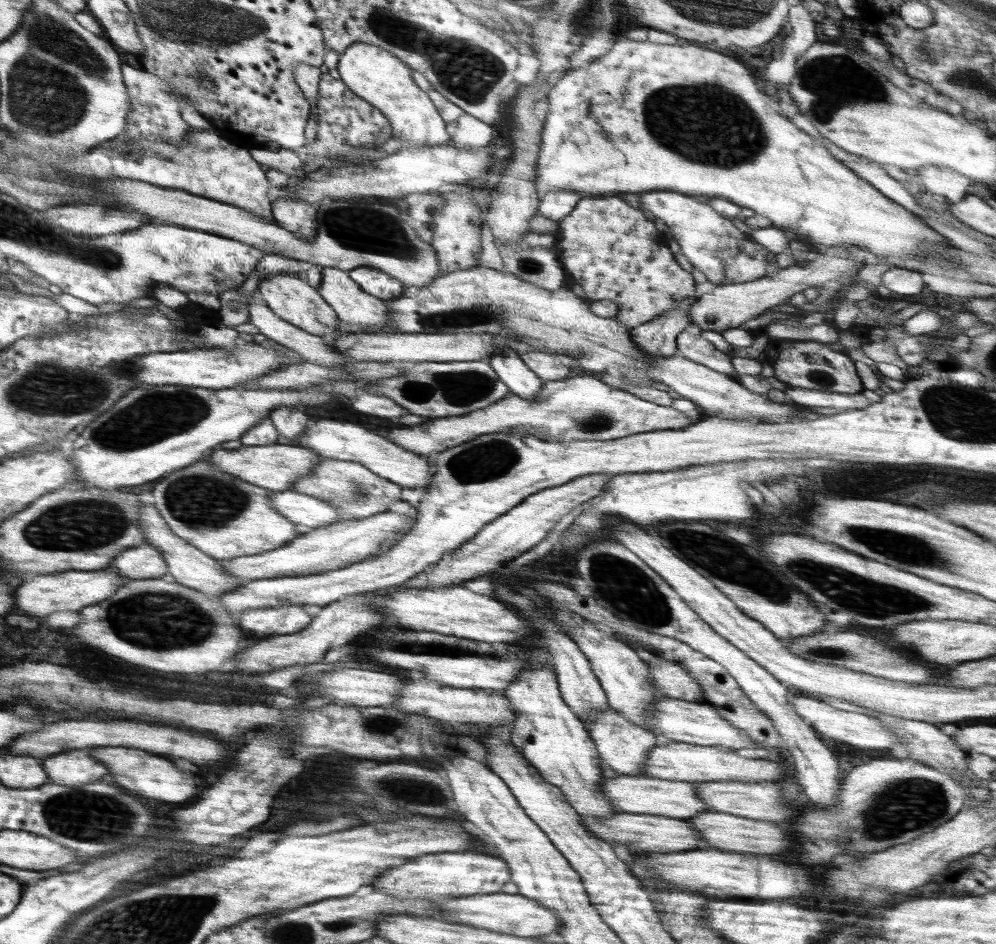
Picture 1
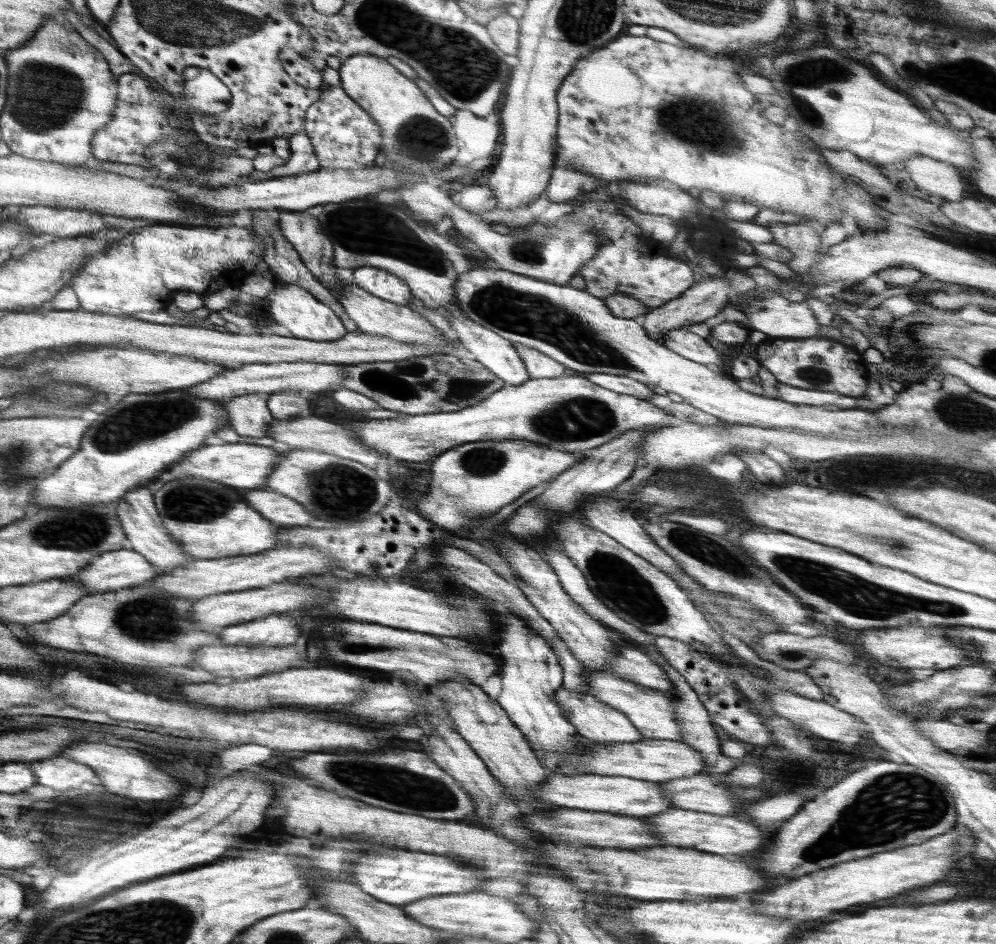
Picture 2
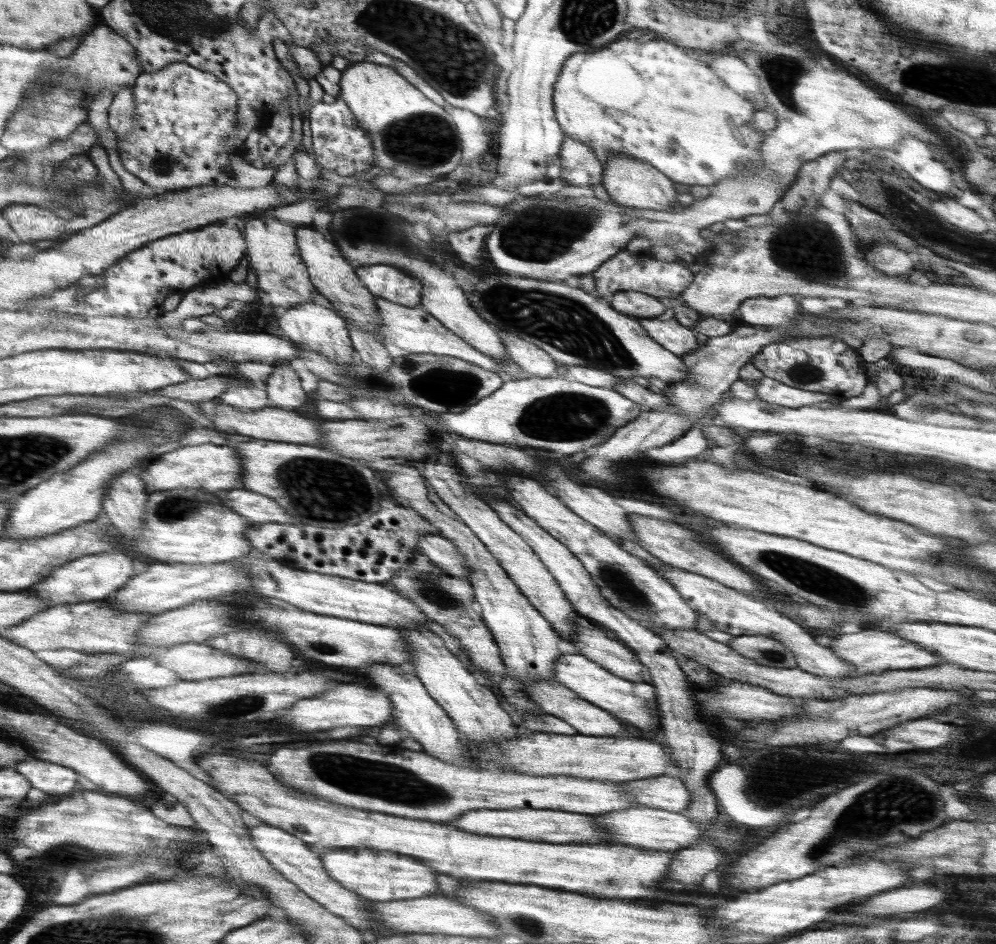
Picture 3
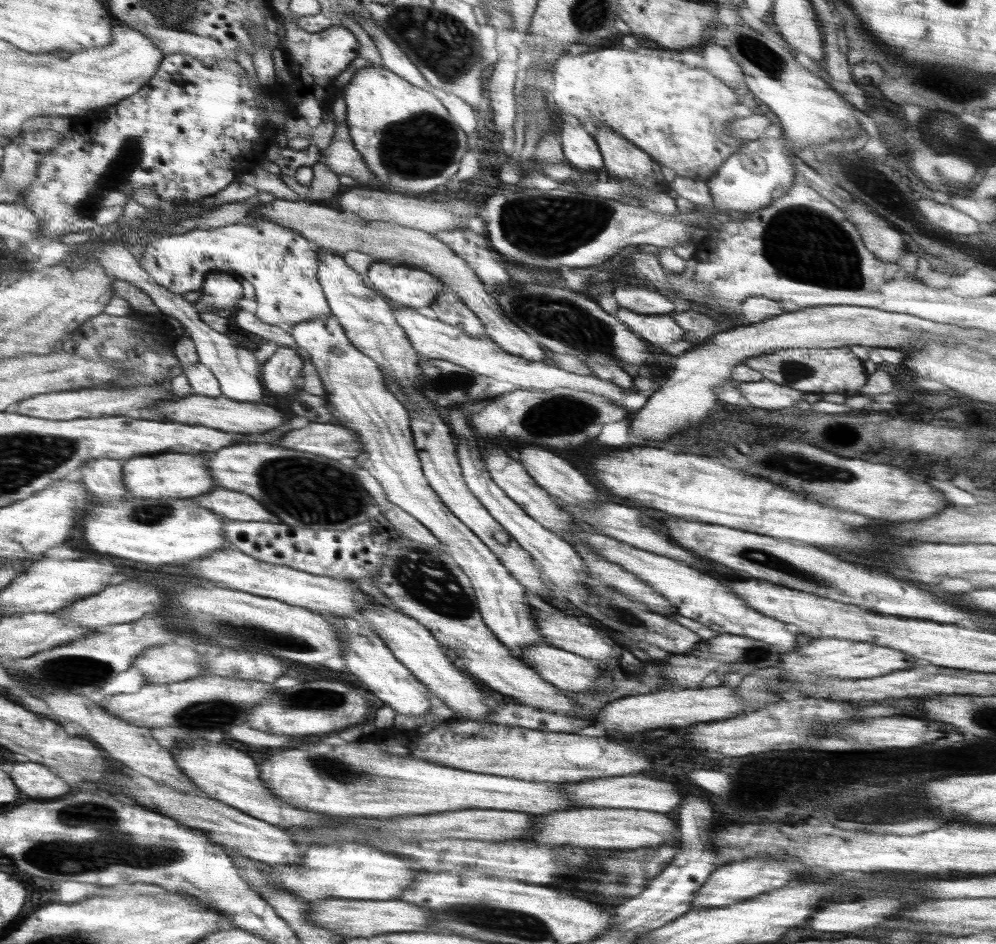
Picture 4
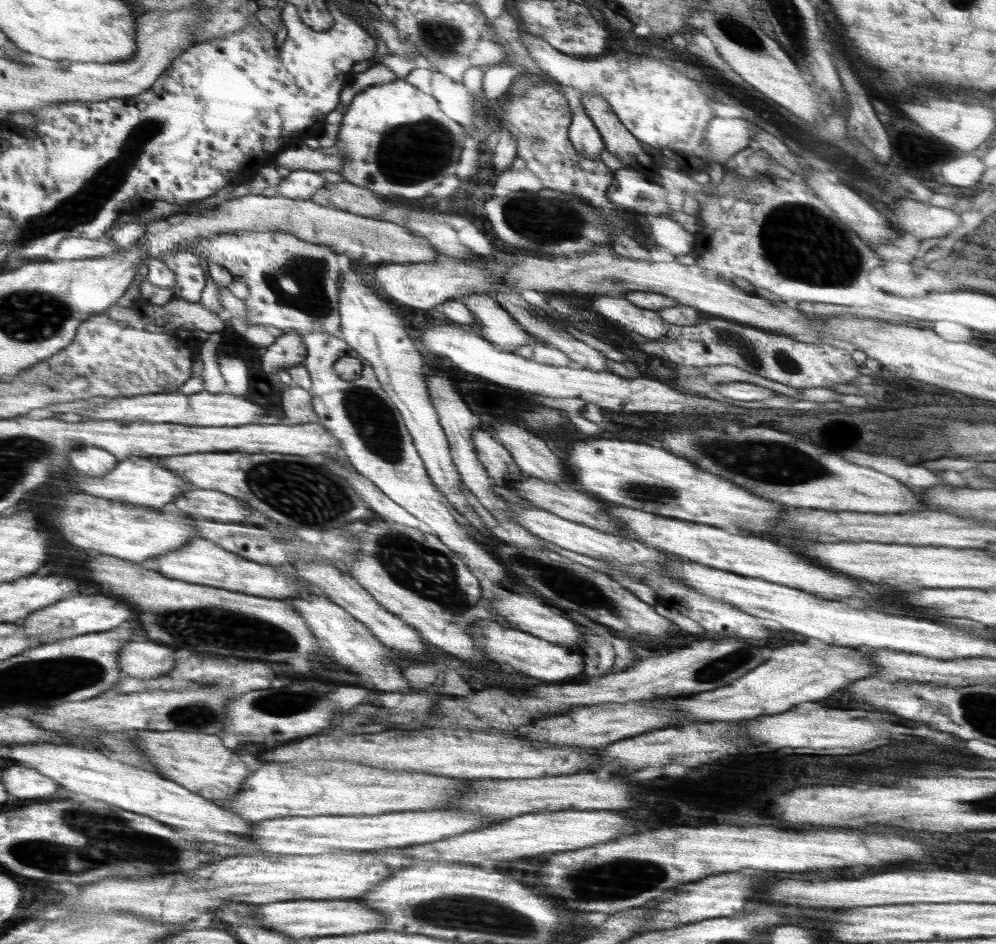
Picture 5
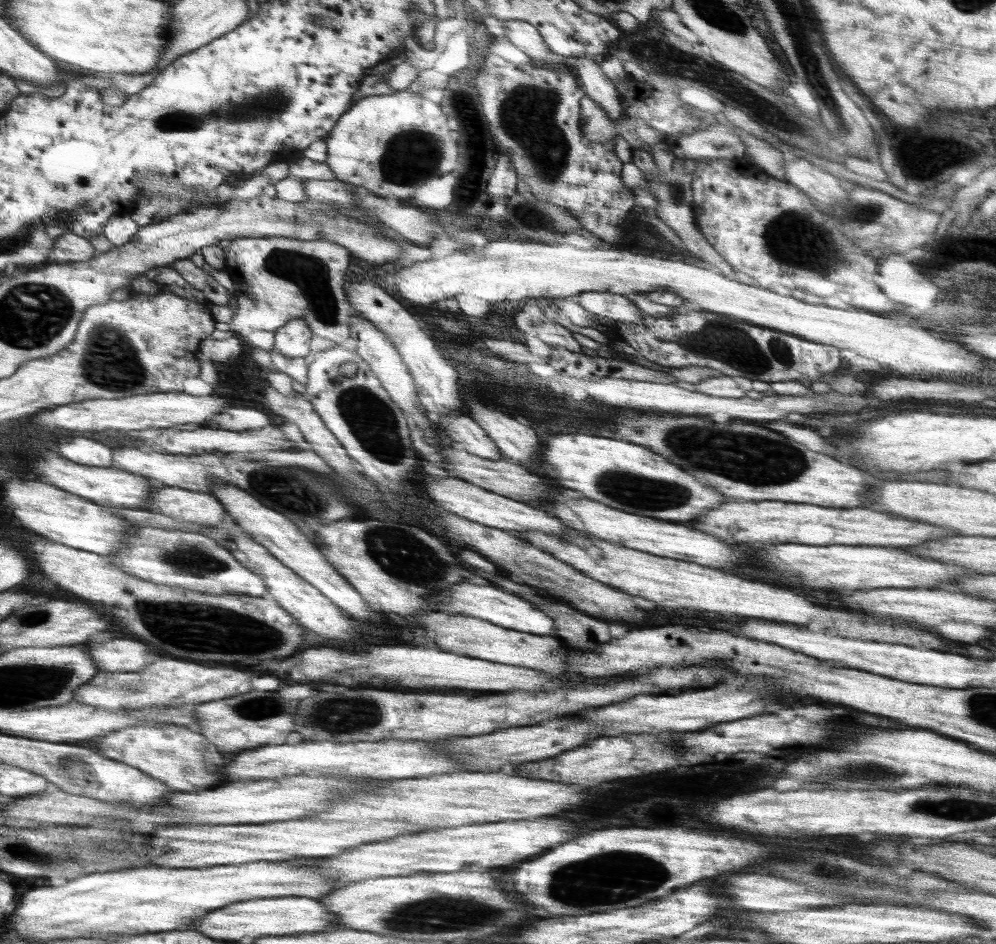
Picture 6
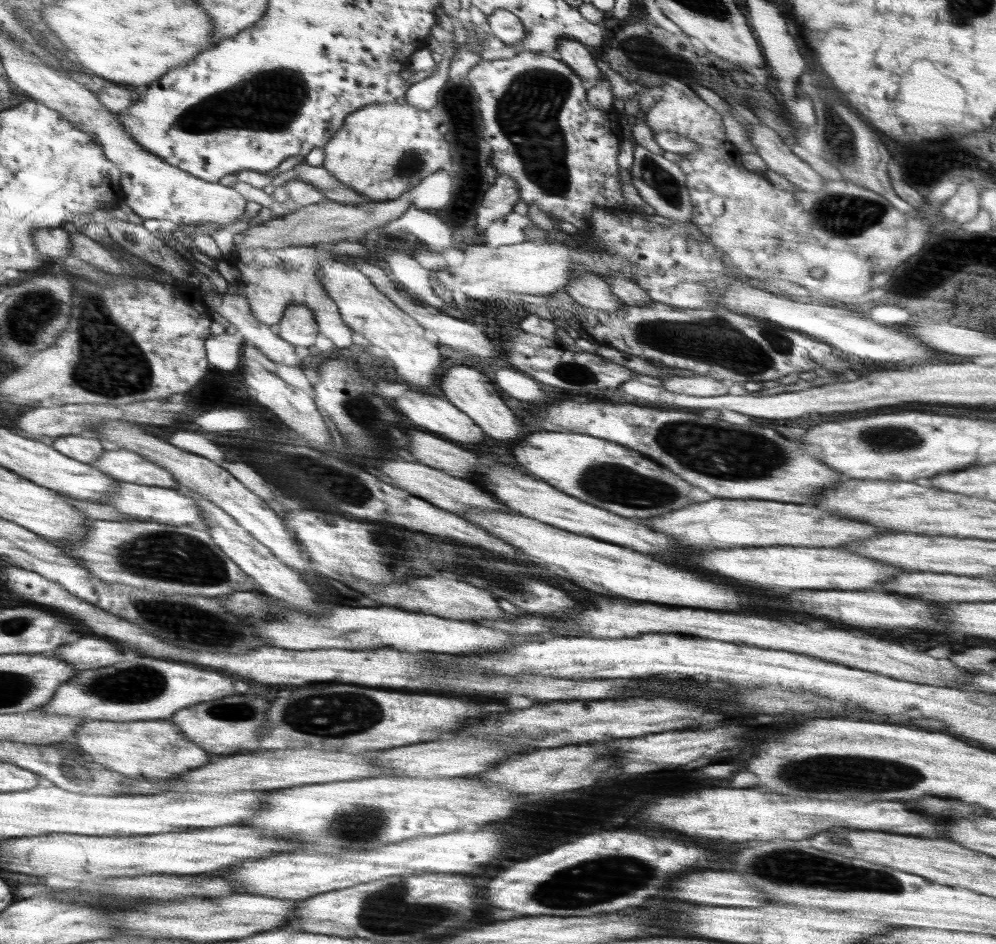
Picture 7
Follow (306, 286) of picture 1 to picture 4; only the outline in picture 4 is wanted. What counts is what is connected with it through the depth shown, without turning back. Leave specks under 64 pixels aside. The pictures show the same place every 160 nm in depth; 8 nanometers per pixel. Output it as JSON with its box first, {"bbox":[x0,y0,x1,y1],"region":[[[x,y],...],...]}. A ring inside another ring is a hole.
{"bbox":[292,314,546,658],"region":[[[332,314],[294,324],[292,336],[296,344],[308,352],[309,360],[327,390],[326,402],[330,408],[336,408],[332,410],[333,422],[357,433],[361,441],[361,454],[357,458],[359,468],[368,470],[378,480],[388,501],[412,515],[450,548],[447,553],[470,578],[472,588],[476,590],[479,612],[486,627],[516,658],[534,644],[546,643],[536,625],[534,608],[524,599],[525,586],[510,574],[470,528],[450,512],[429,485],[417,455],[409,412],[385,385],[379,366],[350,342],[345,327]]]}

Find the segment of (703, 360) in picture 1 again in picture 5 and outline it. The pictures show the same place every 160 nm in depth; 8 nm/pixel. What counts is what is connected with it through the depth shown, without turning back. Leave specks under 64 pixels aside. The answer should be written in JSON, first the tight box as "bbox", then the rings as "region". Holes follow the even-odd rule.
{"bbox":[591,295,667,339],"region":[[[603,295],[591,300],[591,310],[622,328],[630,328],[648,339],[657,339],[667,331],[665,321],[657,311],[640,308],[626,297],[610,298]],[[620,322],[620,324],[616,324]]]}

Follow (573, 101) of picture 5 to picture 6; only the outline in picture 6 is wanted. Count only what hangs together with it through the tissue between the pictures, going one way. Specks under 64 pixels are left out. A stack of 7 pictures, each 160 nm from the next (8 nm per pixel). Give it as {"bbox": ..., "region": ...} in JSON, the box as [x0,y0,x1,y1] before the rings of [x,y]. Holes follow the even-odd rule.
{"bbox":[580,96,618,142],"region":[[[584,96],[580,101],[581,120],[584,136],[591,142],[608,142],[616,140],[618,132],[615,122],[590,97]]]}

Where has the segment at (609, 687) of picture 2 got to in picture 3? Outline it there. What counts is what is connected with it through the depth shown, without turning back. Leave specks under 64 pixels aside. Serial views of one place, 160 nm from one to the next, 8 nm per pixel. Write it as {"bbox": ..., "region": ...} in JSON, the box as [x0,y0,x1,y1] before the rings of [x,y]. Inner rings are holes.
{"bbox":[551,654,662,732],"region":[[[562,654],[558,657],[551,678],[574,691],[574,693],[584,700],[588,700],[592,704],[609,711],[624,722],[632,722],[634,726],[638,726],[638,728],[642,728],[646,732],[654,730],[654,728],[657,728],[662,723],[660,712],[654,711],[654,708],[658,708],[658,705],[654,701],[648,701],[634,695],[634,681],[608,672],[603,666],[588,660],[582,654]]]}

